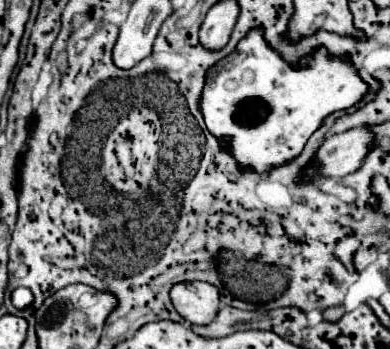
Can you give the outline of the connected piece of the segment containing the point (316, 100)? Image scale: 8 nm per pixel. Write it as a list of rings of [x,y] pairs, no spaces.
[[[256,28],[248,32],[232,56],[210,70],[200,108],[214,136],[232,136],[228,146],[244,170],[268,172],[270,166],[282,166],[296,158],[328,114],[354,106],[366,90],[368,86],[350,62],[334,58],[324,48],[306,56],[300,70],[290,68],[266,44],[262,28]]]

